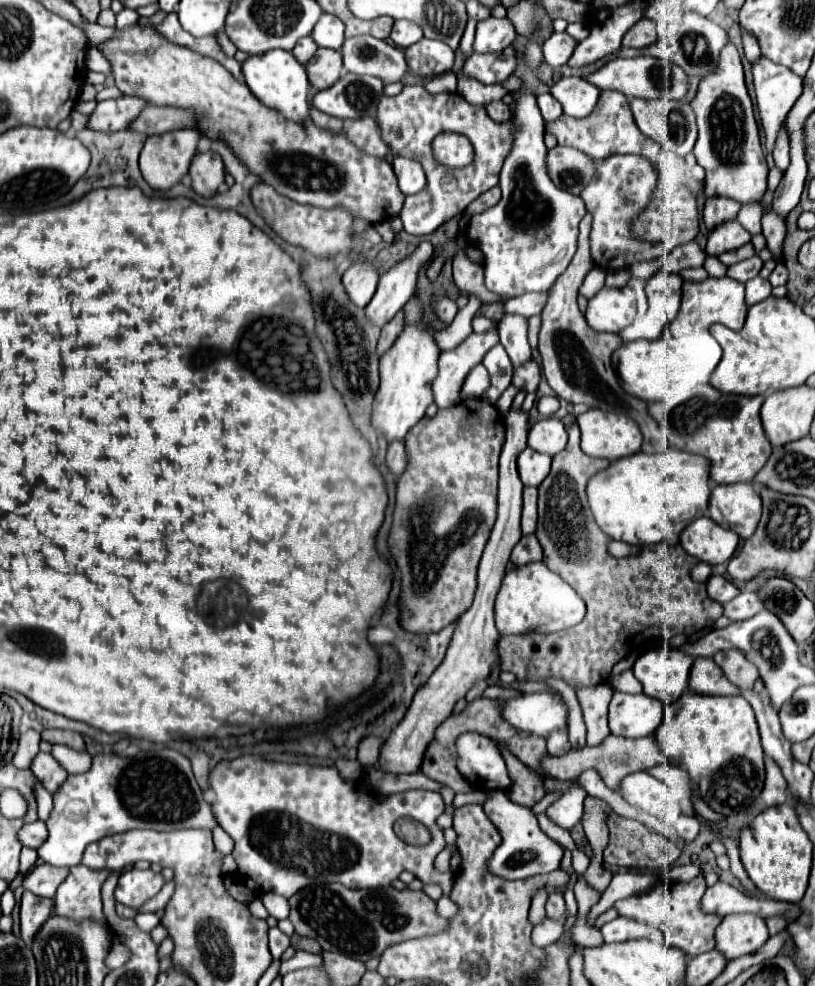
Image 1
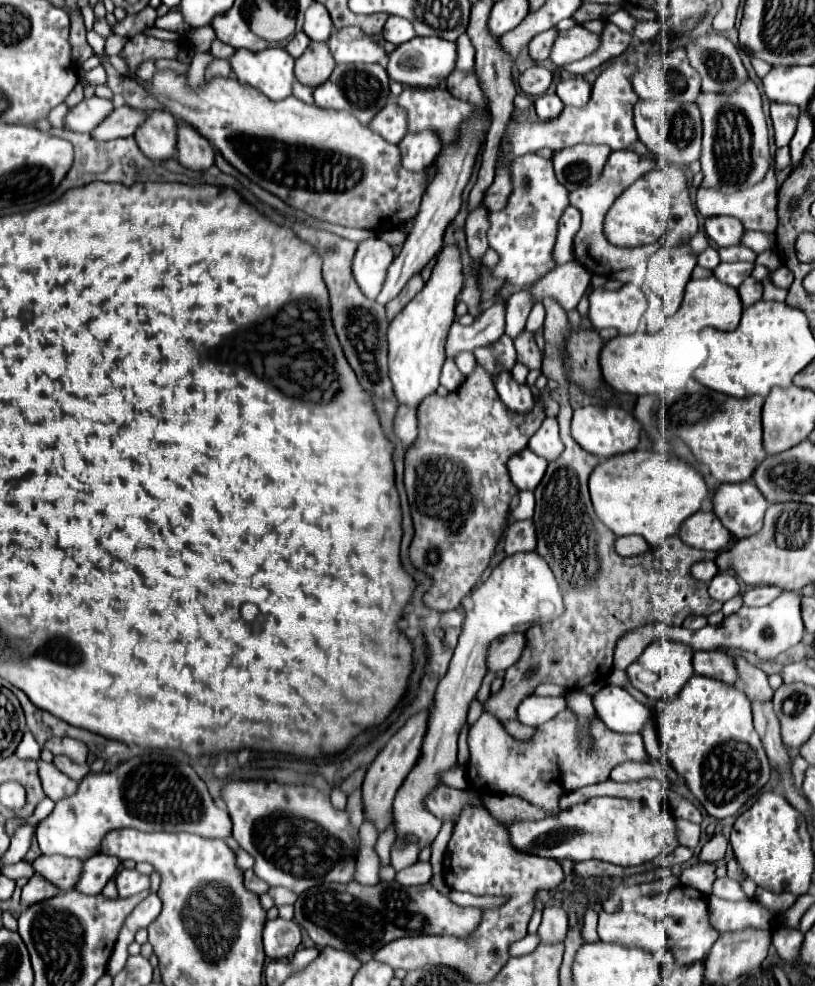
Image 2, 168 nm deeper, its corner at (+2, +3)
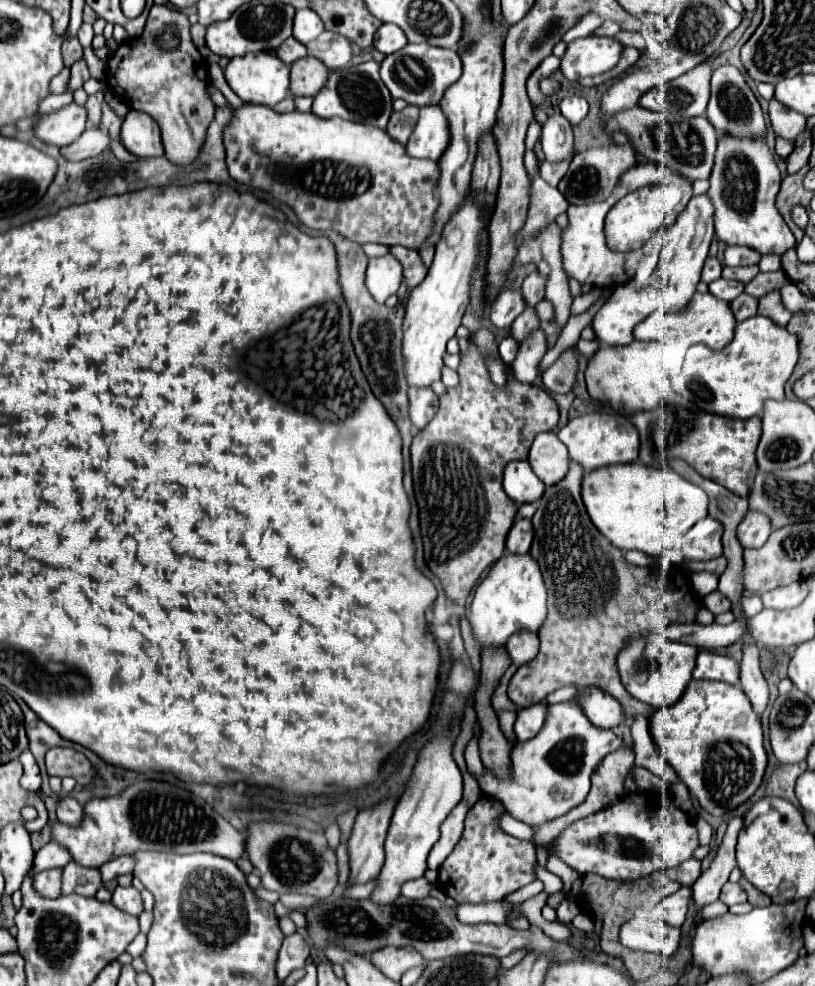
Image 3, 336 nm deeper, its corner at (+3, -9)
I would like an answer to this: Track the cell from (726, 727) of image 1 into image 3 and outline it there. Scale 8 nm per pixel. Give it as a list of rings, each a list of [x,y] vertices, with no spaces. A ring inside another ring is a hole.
[[[693,679],[685,689],[685,695],[681,695],[681,699],[673,707],[659,709],[651,715],[649,730],[655,737],[657,749],[675,769],[679,779],[687,785],[691,797],[697,799],[701,809],[713,817],[723,817],[729,811],[735,811],[759,789],[763,781],[767,769],[767,751],[763,747],[761,721],[753,713],[745,693],[729,683]]]

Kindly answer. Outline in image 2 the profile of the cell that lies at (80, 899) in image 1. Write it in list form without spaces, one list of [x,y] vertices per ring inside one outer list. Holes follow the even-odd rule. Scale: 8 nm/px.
[[[94,855],[90,859],[84,861],[84,871],[82,871],[82,877],[76,885],[76,891],[82,891],[82,893],[100,893],[102,887],[116,875],[120,867],[120,859],[118,857],[112,857],[112,855]]]

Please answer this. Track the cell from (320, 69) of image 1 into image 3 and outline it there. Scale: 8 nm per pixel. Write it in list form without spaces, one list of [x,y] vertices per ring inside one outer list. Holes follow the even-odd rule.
[[[307,55],[291,65],[291,93],[295,97],[315,97],[321,87],[325,87],[325,79],[329,77],[329,69],[319,59]]]

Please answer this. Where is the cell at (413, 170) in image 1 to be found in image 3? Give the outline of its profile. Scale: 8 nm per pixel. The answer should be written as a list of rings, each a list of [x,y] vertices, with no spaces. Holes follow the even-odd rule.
[[[439,105],[421,107],[419,123],[409,143],[405,145],[407,155],[417,157],[417,159],[437,161],[443,155],[447,141],[449,141],[449,127],[447,127],[447,119],[441,107]]]

